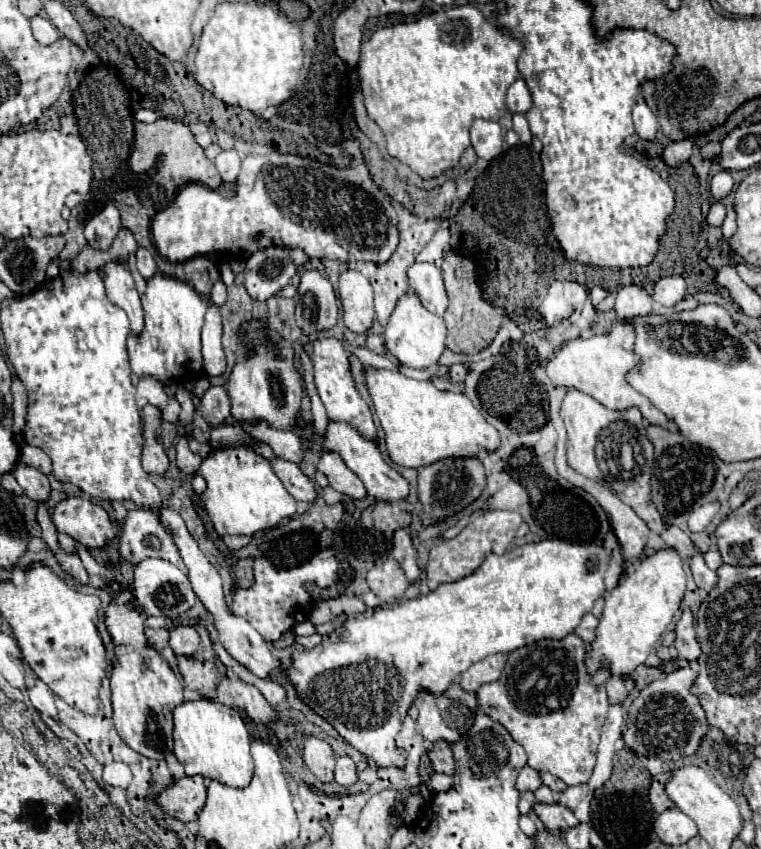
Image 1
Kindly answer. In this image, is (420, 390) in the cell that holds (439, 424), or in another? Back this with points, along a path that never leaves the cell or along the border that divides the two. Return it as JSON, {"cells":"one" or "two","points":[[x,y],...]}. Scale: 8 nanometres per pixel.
{"cells":"one","points":[[437,416]]}

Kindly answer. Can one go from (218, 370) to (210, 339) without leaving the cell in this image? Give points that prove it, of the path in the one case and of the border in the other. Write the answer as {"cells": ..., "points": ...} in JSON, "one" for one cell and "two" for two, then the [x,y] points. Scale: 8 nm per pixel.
{"cells":"one","points":[[215,355]]}

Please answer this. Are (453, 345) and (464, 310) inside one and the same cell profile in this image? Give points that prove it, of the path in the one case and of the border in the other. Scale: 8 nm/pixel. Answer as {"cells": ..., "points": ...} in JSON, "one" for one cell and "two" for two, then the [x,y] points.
{"cells":"one","points":[[466,322]]}

